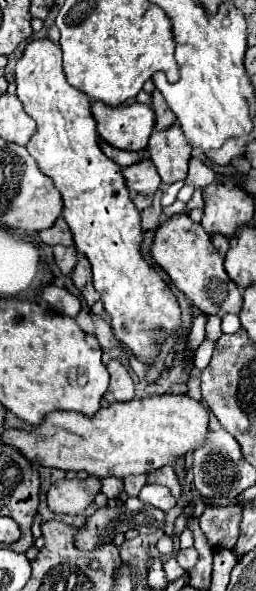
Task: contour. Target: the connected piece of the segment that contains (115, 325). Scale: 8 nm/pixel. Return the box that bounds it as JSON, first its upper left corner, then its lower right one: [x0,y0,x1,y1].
[16,38,182,366]

